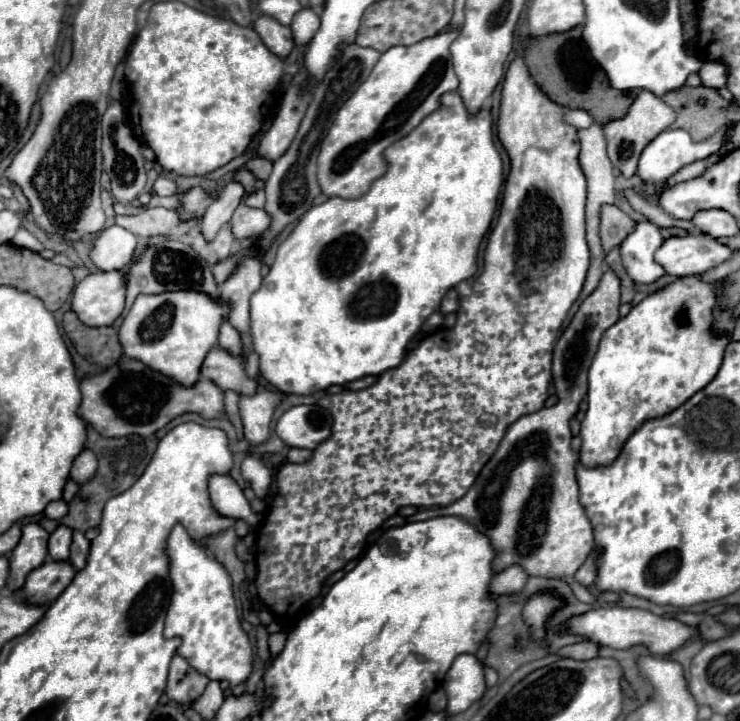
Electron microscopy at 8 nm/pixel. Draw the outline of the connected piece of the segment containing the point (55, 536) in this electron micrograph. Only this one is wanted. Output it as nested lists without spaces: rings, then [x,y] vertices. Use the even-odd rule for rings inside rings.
[[[59,526],[49,538],[49,556],[51,556],[51,560],[67,560],[71,542],[73,542],[73,530],[67,528],[67,526]]]

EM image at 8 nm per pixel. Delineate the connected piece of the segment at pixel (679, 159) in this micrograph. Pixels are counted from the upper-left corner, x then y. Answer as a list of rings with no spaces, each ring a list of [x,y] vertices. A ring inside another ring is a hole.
[[[665,130],[643,150],[637,176],[647,184],[663,184],[677,170],[695,160],[695,142],[691,136],[685,130]]]

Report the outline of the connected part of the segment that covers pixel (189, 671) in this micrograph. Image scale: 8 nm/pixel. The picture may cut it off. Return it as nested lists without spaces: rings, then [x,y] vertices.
[[[175,654],[173,660],[171,660],[165,694],[173,702],[191,704],[203,694],[207,682],[209,682],[207,676],[199,674],[183,656]]]

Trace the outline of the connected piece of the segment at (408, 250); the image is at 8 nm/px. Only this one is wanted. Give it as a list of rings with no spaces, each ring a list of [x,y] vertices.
[[[457,92],[445,94],[441,98],[441,108],[429,114],[413,132],[403,136],[401,140],[393,142],[385,152],[383,158],[387,162],[387,172],[377,178],[367,194],[345,200],[339,196],[329,198],[327,202],[313,206],[307,210],[307,214],[301,216],[293,232],[279,244],[277,256],[273,266],[269,268],[269,274],[263,278],[261,288],[251,296],[251,322],[249,322],[249,334],[251,334],[251,346],[253,352],[259,356],[259,374],[263,380],[285,392],[285,394],[315,394],[319,390],[325,390],[333,384],[347,384],[353,380],[359,380],[369,374],[381,374],[389,368],[395,368],[401,364],[405,356],[407,344],[419,334],[423,322],[431,312],[435,312],[441,304],[441,298],[447,290],[457,286],[461,280],[471,278],[477,272],[477,252],[479,244],[485,236],[485,232],[491,226],[495,208],[497,208],[497,194],[503,182],[503,164],[499,158],[499,152],[493,144],[493,122],[491,114],[487,110],[481,110],[475,118],[469,118],[467,108],[463,106]]]

